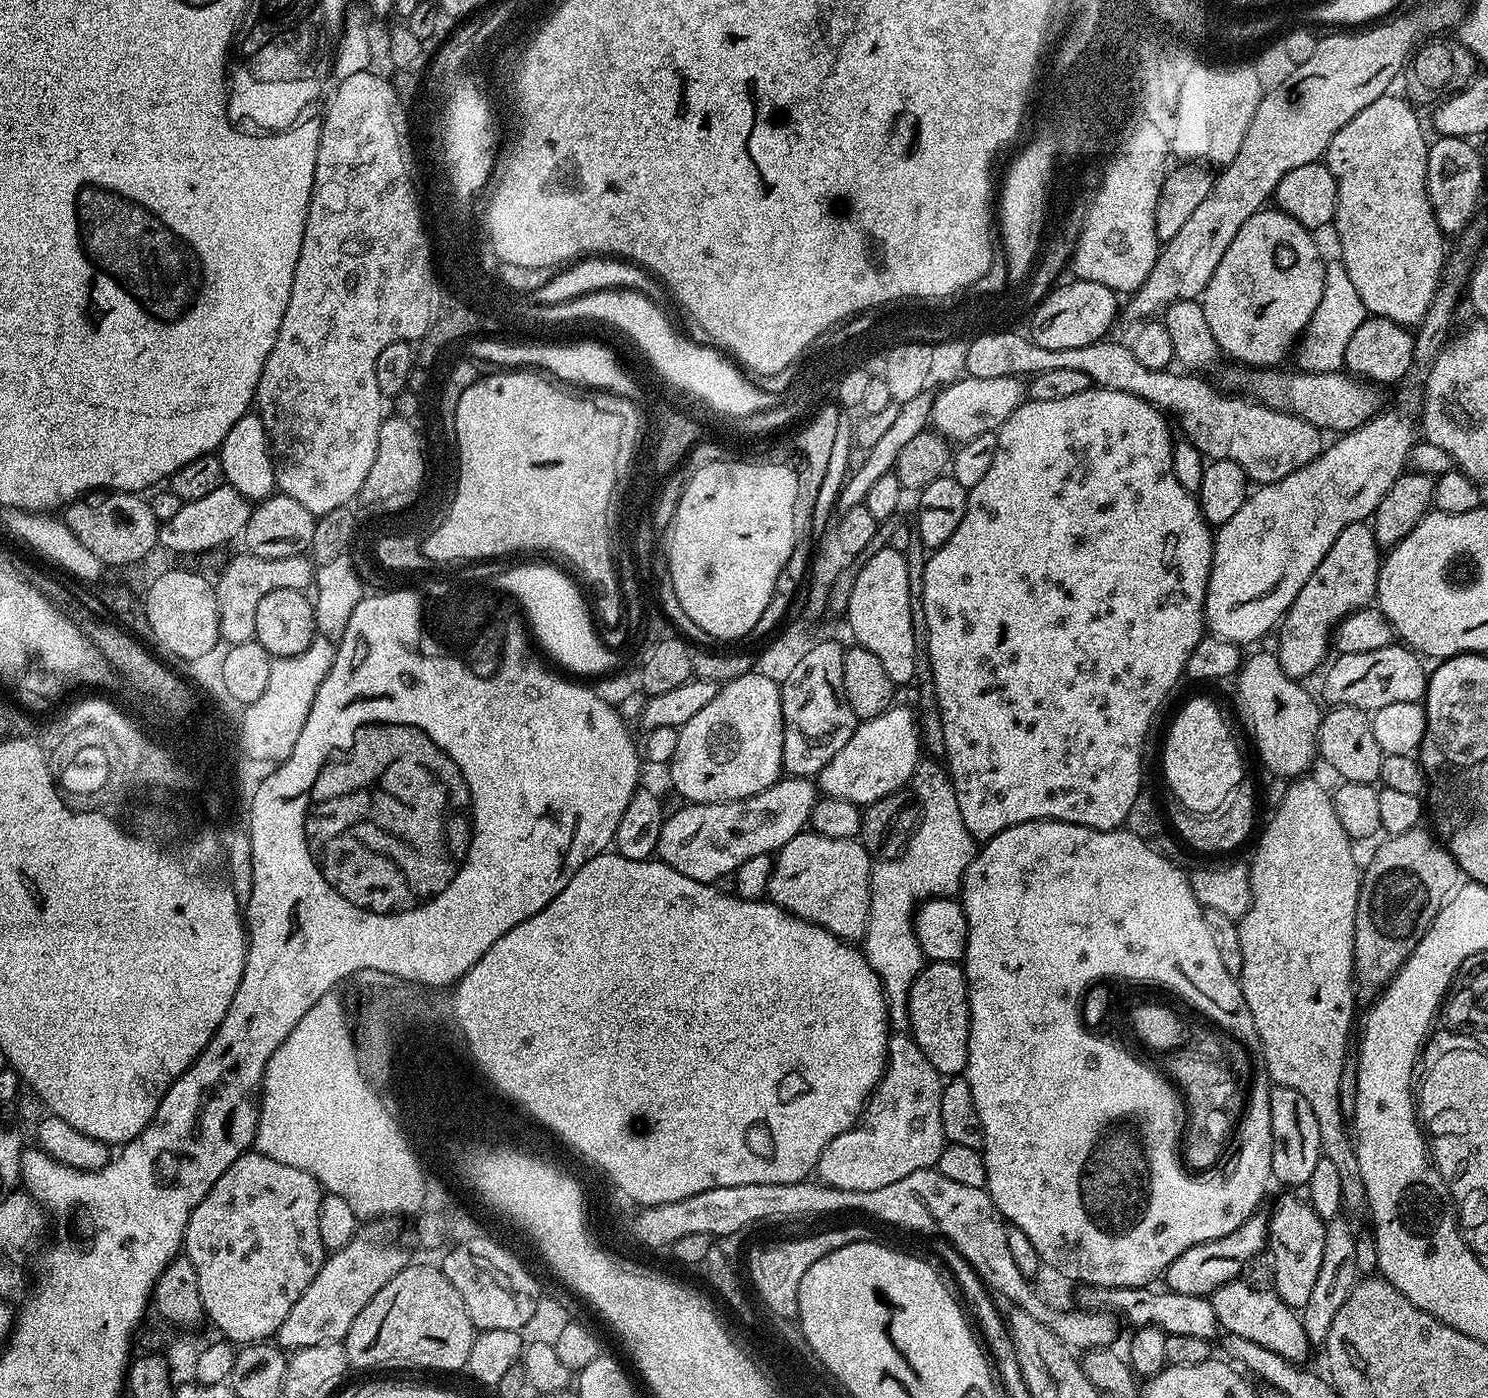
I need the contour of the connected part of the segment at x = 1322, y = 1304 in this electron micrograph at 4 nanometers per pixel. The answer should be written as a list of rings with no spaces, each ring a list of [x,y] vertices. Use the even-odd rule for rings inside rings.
[[[1341,1214],[1335,1220],[1325,1223],[1326,1246],[1322,1249],[1322,1267],[1318,1269],[1318,1278],[1314,1282],[1314,1291],[1310,1293],[1310,1302],[1302,1310],[1304,1329],[1308,1335],[1309,1345],[1327,1345],[1328,1331],[1334,1322],[1334,1316],[1353,1290],[1355,1290],[1360,1271],[1358,1270],[1358,1250],[1356,1249],[1357,1233],[1348,1225],[1349,1217]]]

